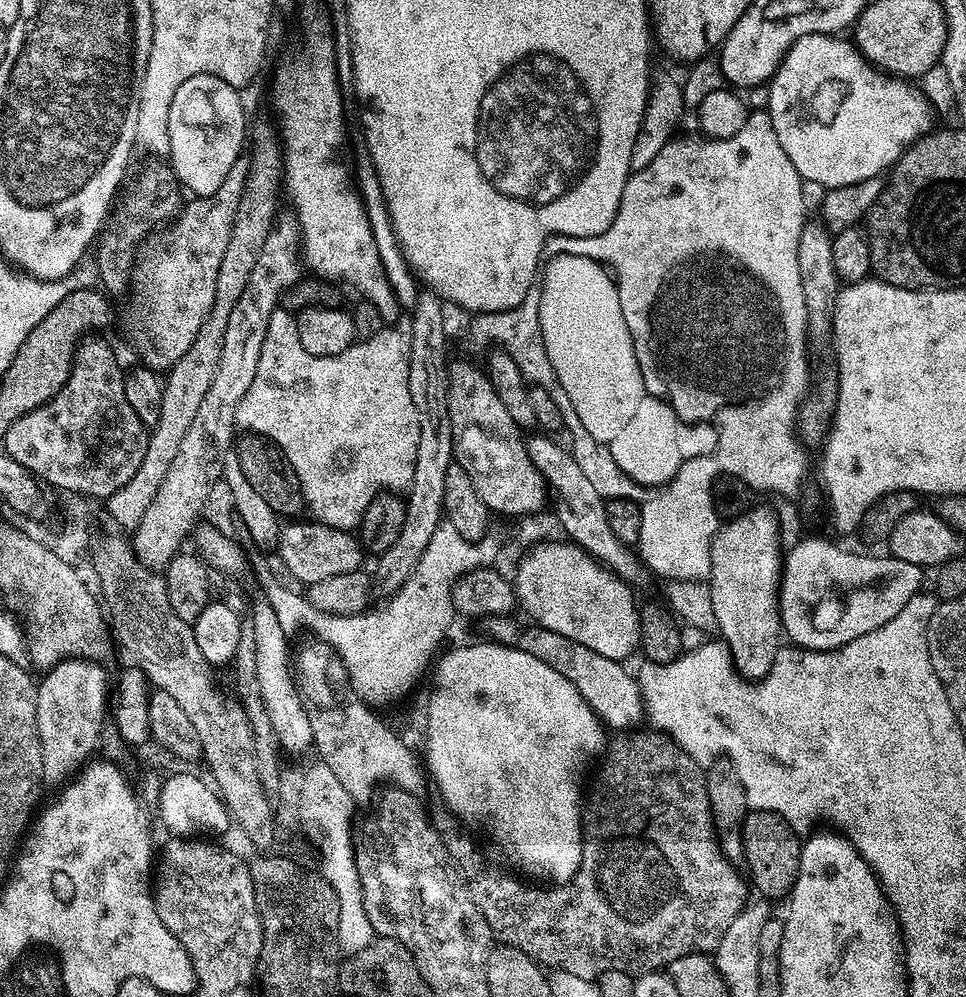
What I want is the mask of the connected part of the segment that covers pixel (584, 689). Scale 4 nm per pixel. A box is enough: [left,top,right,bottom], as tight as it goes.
[486,616,643,730]

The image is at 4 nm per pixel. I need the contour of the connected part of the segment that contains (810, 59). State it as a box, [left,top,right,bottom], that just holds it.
[766,34,934,190]

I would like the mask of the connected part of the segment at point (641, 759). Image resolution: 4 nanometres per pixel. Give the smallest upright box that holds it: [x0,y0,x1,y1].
[430,734,750,981]

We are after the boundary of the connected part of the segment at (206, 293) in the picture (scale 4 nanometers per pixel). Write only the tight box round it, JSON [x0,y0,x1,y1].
[127,154,250,370]

